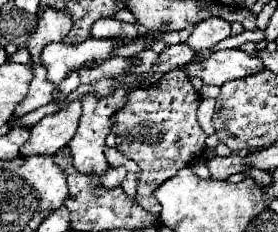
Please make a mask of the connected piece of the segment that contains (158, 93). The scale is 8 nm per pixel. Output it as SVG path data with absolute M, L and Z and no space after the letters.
M172 70L156 88L132 88L126 106L114 114L112 128L116 134L116 150L142 168L136 202L150 214L160 214L160 202L154 198L154 190L180 168L200 158L206 148L204 140L208 134L204 134L196 120L198 104L200 96L184 72Z

